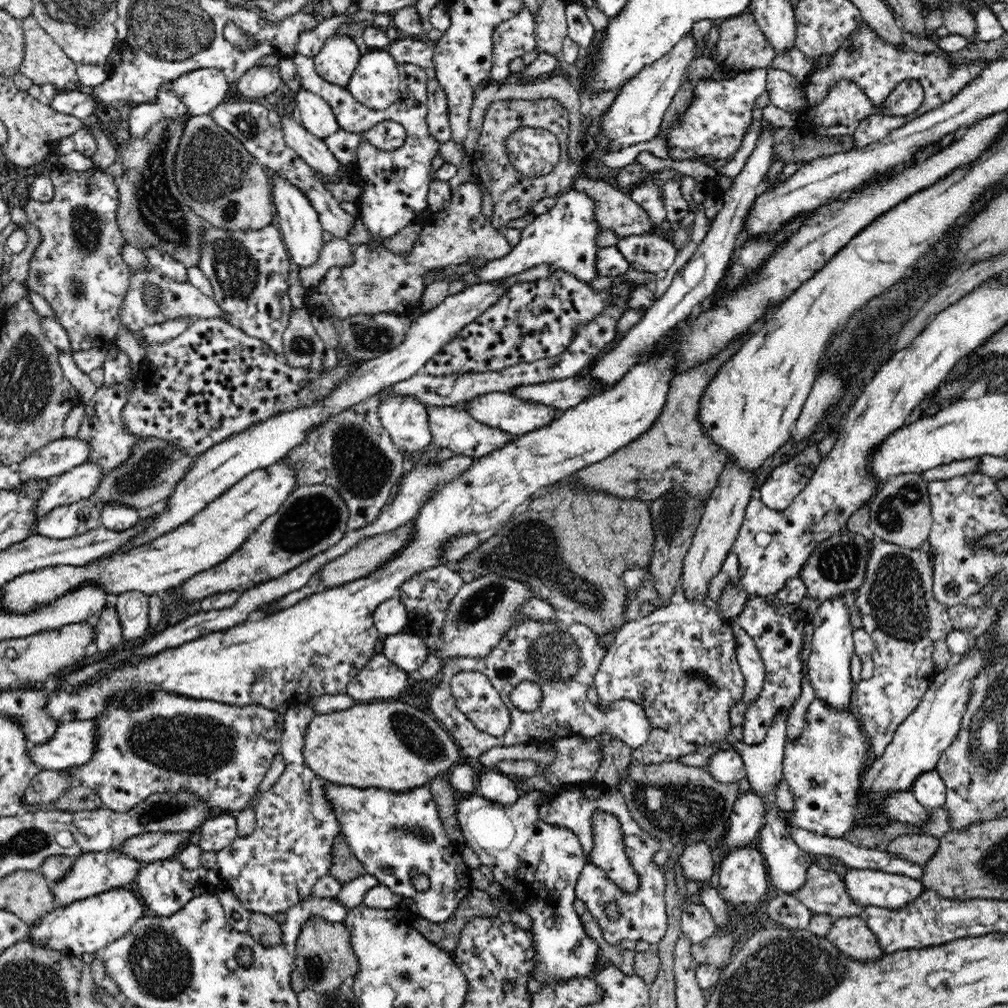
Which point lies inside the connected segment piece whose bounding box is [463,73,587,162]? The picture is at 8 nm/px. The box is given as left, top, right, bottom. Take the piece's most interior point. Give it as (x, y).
(558, 87)

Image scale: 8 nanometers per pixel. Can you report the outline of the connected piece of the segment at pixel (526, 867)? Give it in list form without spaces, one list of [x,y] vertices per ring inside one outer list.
[[[532,790],[523,794],[514,806],[507,807],[491,802],[480,794],[470,794],[457,800],[458,822],[466,838],[462,846],[476,852],[481,864],[486,864],[492,870],[495,881],[499,882],[502,890],[509,896],[510,904],[532,919],[531,933],[535,946],[533,978],[538,986],[544,986],[546,982],[566,982],[572,978],[591,978],[602,960],[598,943],[588,937],[574,910],[577,878],[589,857],[584,853],[579,839],[572,830],[540,820],[539,807],[544,805],[544,800],[548,798],[549,792]]]

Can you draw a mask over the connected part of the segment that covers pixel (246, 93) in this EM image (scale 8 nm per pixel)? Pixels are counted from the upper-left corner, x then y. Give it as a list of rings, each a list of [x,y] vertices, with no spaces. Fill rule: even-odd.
[[[254,66],[236,82],[237,95],[246,101],[258,101],[283,86],[276,66]]]

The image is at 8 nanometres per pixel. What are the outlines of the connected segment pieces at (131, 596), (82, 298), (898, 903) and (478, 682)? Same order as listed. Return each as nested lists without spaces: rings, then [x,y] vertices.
[[[126,591],[115,597],[124,640],[134,641],[149,628],[148,597],[140,591]]]
[[[94,165],[90,170],[78,172],[56,166],[48,172],[54,185],[54,198],[50,202],[38,202],[31,198],[24,206],[25,214],[41,234],[41,243],[30,259],[25,284],[29,291],[40,294],[54,314],[55,320],[66,330],[71,350],[107,350],[115,344],[121,326],[120,310],[130,284],[129,266],[120,250],[127,243],[120,232],[116,214],[119,207],[119,192],[116,177]]]
[[[848,869],[843,880],[852,901],[894,911],[916,900],[926,889],[920,879],[880,870]]]
[[[478,671],[456,673],[451,680],[451,695],[467,720],[492,738],[508,730],[509,710],[486,675]]]

